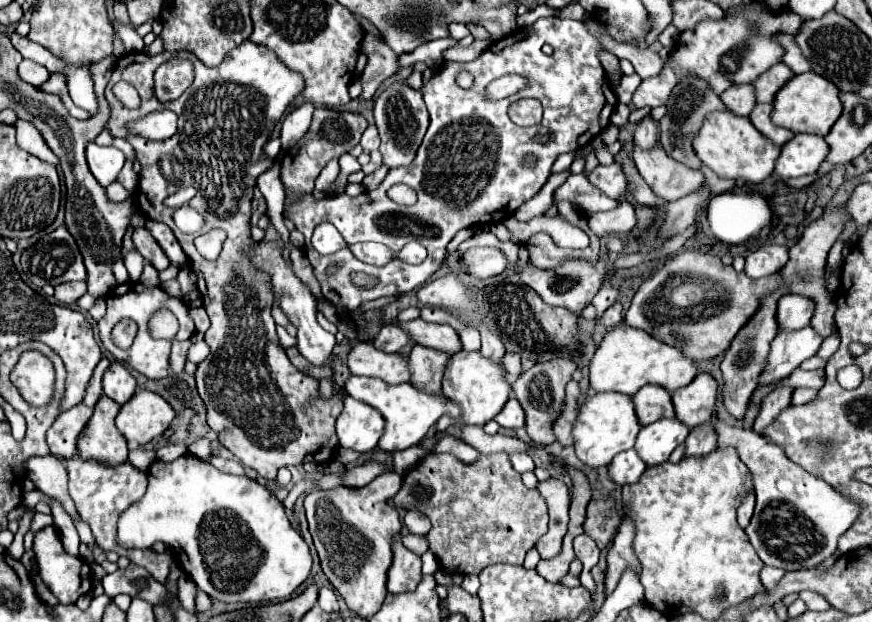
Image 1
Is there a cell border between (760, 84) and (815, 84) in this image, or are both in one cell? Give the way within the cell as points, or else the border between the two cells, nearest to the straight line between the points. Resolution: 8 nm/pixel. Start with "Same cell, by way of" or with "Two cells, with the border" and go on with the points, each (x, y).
Two cells, with the border (772, 104), (776, 99), (776, 94), (796, 74)

